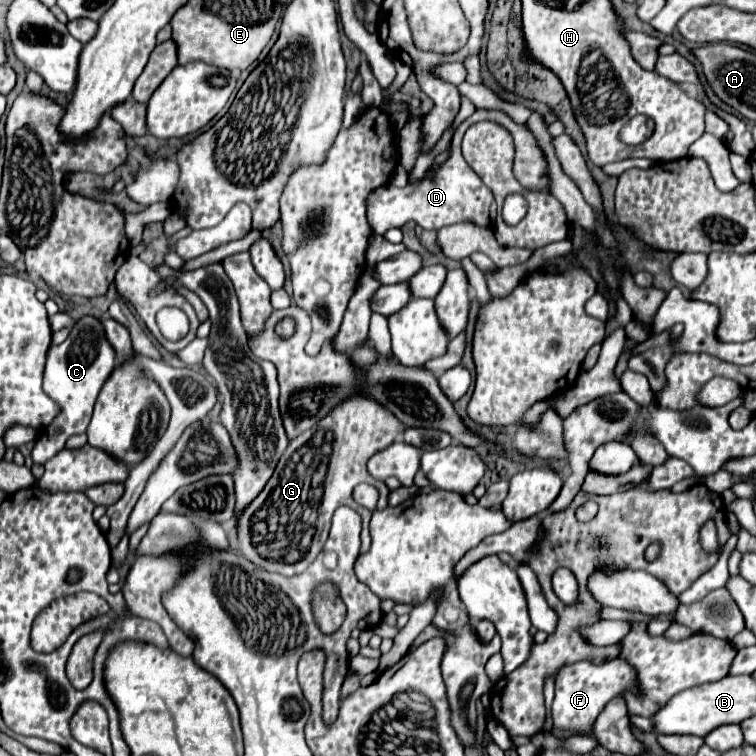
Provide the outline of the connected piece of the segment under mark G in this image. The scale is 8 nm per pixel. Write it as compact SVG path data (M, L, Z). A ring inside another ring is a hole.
M356 396L338 404L334 412L330 412L316 424L316 428L300 434L296 440L288 444L266 488L238 518L238 532L236 542L232 542L232 548L236 548L242 556L250 558L256 566L268 572L280 572L284 576L300 574L302 568L308 568L324 548L334 510L338 506L350 506L358 510L362 516L360 552L364 554L366 550L370 550L368 524L372 512L354 502L352 490L358 484L368 482L380 492L378 508L384 510L388 506L390 490L384 482L370 478L366 462L374 454L378 454L378 450L386 450L386 446L390 446L390 442L394 442L402 432L404 432L402 422L398 422L398 418L394 418L394 414L390 414L378 402ZM310 514L314 514L312 538L310 538ZM276 558L290 558L290 560L298 558L298 560L276 562Z

